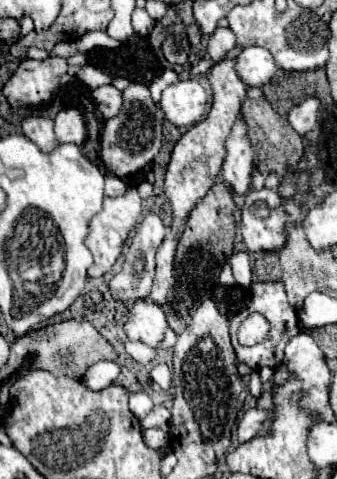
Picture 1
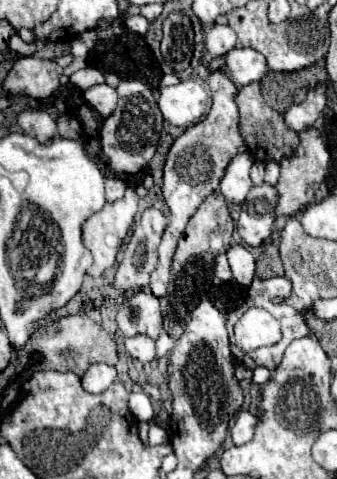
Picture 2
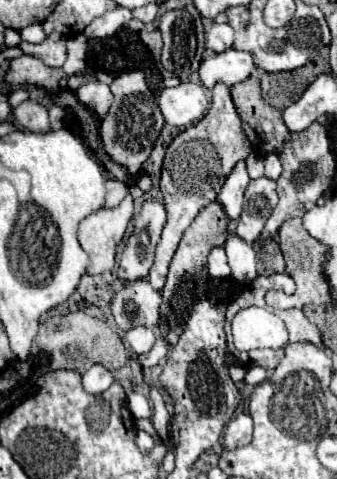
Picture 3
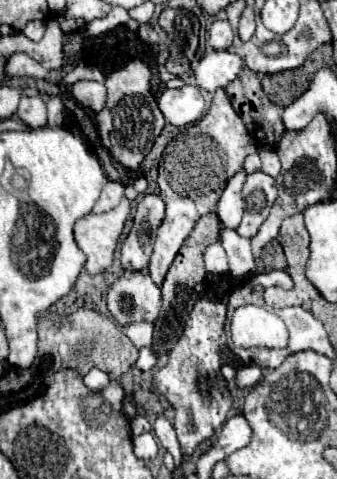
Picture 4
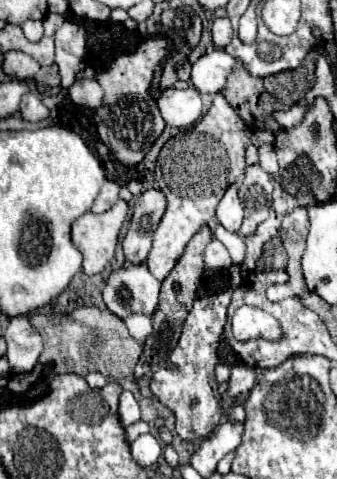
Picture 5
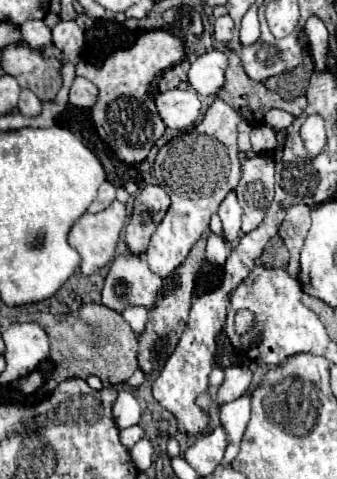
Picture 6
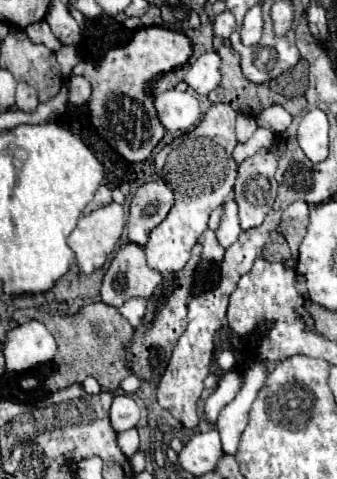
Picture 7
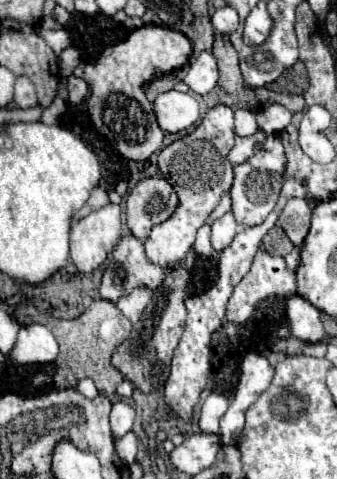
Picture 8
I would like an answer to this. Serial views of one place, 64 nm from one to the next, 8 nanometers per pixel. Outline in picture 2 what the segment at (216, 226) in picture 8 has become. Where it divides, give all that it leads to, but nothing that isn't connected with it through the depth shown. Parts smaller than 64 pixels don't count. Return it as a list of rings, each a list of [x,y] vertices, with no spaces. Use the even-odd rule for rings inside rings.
[[[240,154],[226,168],[226,174],[220,182],[220,192],[226,198],[230,208],[236,206],[236,204],[242,204],[248,190],[250,190],[250,186],[252,186],[250,166],[252,166],[250,154]]]

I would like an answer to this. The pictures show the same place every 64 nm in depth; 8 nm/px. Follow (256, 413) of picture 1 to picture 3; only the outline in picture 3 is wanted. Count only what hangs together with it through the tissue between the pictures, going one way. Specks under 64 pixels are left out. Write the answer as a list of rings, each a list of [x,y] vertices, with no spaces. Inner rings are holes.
[[[238,414],[234,416],[228,426],[224,428],[222,436],[222,450],[234,450],[242,448],[252,440],[252,418],[248,414]]]

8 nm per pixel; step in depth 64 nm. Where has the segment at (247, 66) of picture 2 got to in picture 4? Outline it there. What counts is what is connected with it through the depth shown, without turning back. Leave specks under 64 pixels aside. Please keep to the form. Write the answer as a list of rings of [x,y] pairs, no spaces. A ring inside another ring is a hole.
[[[212,50],[204,54],[198,66],[194,68],[196,86],[214,94],[216,88],[226,88],[226,84],[234,80],[242,68],[244,68],[244,62],[240,56],[228,50]]]

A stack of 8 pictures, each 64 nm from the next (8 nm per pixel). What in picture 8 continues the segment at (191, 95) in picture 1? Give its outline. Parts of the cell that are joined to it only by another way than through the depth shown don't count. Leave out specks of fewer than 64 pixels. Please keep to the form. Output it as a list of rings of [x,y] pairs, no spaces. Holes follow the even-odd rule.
[[[168,90],[154,100],[154,114],[158,126],[170,134],[192,128],[200,118],[198,102],[190,94],[176,90]]]

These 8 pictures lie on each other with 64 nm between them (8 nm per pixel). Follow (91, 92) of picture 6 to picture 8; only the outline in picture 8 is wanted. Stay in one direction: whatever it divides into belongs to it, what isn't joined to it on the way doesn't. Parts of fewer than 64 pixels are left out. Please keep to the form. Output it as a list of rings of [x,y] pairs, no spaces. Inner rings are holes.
[[[68,76],[68,100],[70,104],[80,104],[88,96],[88,84],[78,76]]]

